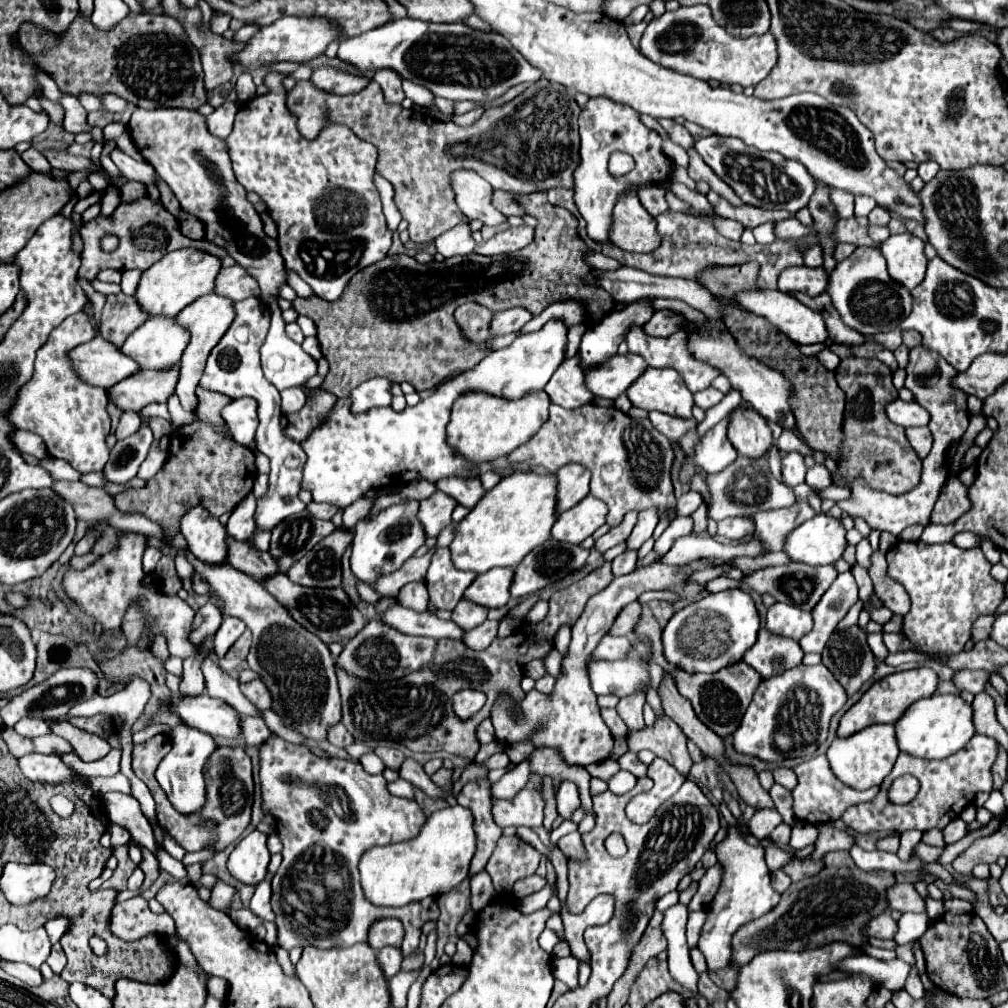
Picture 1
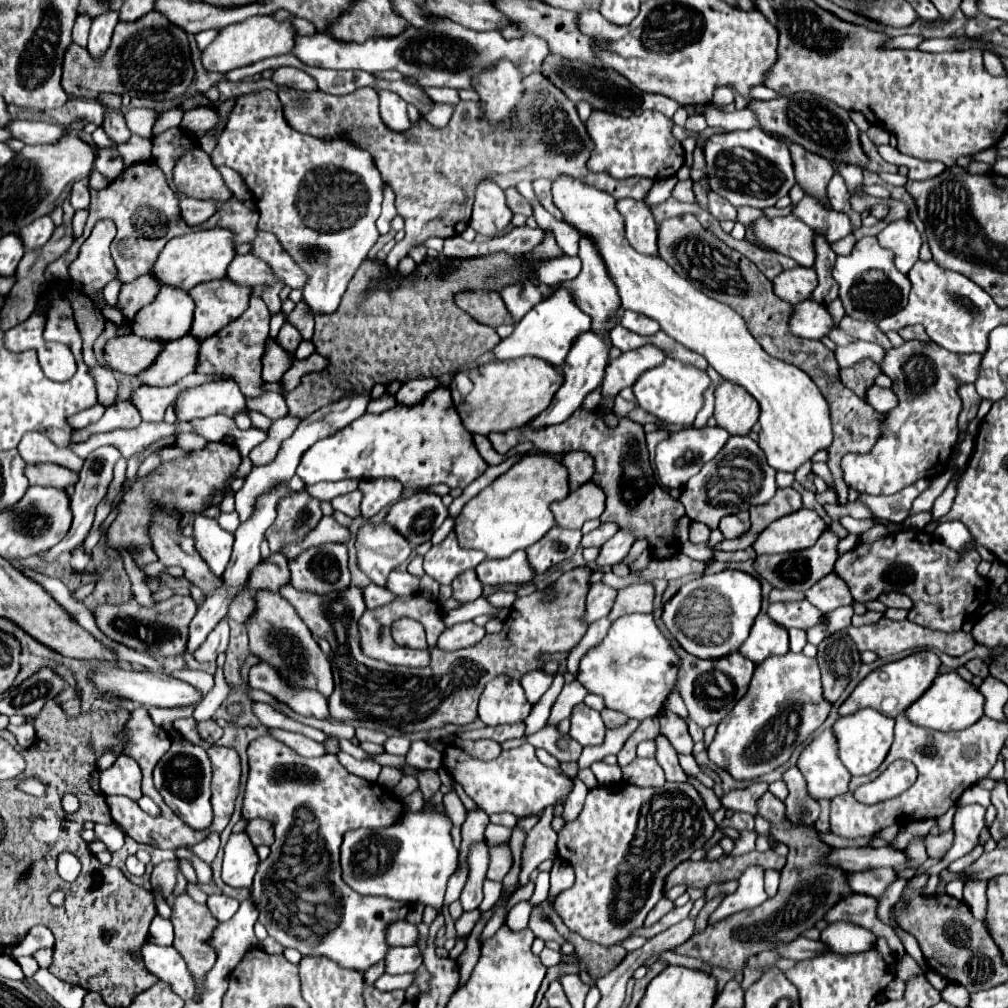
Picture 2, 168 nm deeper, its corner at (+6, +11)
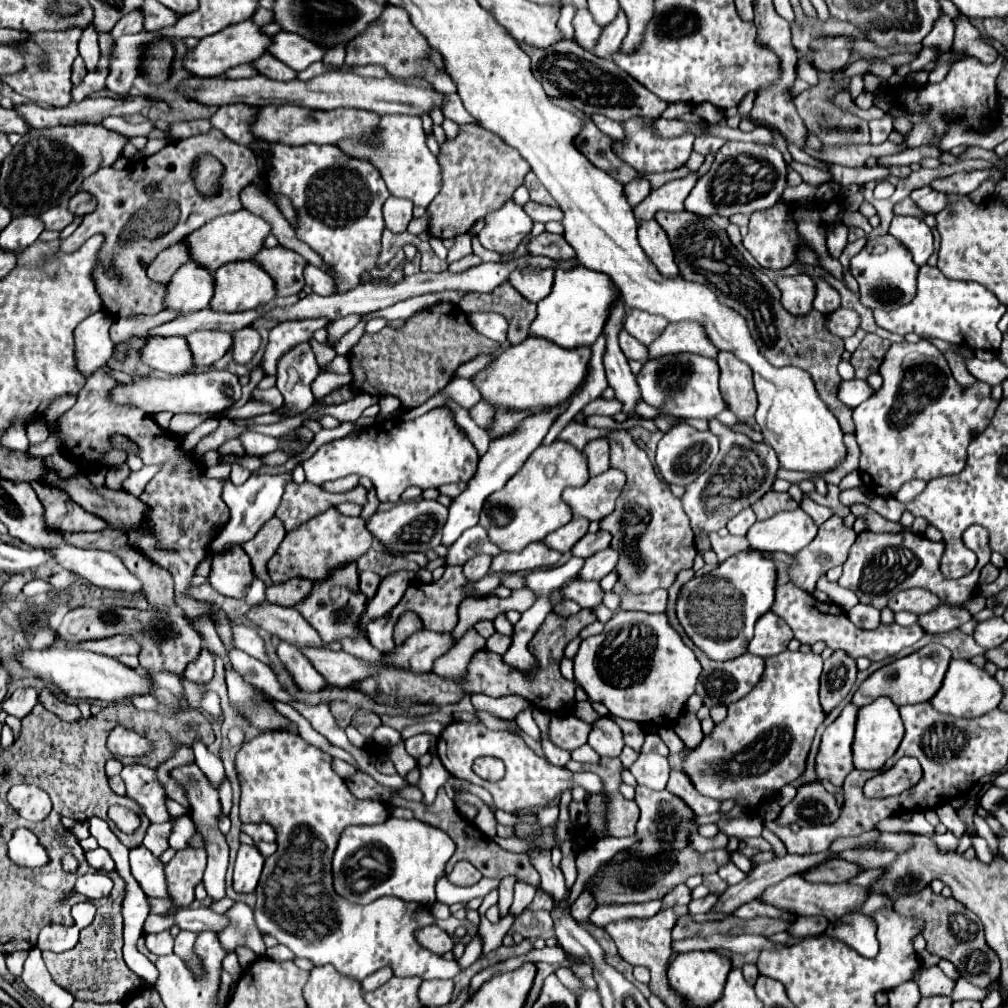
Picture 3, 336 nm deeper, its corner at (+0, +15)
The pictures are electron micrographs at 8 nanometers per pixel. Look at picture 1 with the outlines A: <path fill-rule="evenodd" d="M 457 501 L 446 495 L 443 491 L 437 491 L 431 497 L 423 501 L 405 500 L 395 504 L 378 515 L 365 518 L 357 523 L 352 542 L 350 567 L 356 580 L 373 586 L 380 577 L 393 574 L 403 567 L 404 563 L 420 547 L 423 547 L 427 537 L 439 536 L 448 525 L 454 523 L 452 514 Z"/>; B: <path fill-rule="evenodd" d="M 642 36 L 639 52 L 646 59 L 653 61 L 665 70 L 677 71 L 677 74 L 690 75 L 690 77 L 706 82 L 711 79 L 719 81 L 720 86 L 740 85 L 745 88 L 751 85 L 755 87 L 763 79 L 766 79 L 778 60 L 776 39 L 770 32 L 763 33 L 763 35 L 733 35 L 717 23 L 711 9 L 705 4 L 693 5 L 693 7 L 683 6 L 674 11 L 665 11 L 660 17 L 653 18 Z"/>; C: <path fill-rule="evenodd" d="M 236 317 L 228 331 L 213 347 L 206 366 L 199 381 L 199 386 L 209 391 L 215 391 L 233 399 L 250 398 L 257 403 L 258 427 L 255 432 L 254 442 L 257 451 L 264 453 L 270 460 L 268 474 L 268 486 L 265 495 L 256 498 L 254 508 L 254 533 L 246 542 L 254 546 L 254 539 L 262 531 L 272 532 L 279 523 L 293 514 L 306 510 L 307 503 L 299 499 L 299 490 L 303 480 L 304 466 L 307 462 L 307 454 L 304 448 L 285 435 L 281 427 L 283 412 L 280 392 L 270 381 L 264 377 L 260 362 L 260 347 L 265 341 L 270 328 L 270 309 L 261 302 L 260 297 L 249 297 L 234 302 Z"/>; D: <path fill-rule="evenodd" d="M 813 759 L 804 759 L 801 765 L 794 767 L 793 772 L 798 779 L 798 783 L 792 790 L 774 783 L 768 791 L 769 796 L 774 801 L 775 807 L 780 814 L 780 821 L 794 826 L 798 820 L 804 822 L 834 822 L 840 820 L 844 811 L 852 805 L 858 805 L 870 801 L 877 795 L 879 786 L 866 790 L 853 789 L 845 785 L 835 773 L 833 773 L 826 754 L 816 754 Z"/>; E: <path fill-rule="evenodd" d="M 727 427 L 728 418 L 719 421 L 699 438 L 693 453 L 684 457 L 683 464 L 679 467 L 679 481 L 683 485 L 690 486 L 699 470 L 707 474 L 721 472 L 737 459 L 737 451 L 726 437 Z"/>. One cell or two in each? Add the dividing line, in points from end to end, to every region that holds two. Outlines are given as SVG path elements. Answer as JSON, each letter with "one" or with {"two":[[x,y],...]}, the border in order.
{"A":{"two":[[418,502],[416,519],[421,525],[425,538]]},"B":"one","C":"one","D":{"two":[[792,790],[792,810],[798,819]]},"E":"one"}

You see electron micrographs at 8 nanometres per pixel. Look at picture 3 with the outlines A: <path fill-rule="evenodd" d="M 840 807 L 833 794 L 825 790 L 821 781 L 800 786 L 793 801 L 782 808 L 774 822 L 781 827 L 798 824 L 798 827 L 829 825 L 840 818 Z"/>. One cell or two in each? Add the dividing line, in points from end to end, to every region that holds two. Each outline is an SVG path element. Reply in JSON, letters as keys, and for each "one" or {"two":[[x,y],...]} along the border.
{"A":"one"}

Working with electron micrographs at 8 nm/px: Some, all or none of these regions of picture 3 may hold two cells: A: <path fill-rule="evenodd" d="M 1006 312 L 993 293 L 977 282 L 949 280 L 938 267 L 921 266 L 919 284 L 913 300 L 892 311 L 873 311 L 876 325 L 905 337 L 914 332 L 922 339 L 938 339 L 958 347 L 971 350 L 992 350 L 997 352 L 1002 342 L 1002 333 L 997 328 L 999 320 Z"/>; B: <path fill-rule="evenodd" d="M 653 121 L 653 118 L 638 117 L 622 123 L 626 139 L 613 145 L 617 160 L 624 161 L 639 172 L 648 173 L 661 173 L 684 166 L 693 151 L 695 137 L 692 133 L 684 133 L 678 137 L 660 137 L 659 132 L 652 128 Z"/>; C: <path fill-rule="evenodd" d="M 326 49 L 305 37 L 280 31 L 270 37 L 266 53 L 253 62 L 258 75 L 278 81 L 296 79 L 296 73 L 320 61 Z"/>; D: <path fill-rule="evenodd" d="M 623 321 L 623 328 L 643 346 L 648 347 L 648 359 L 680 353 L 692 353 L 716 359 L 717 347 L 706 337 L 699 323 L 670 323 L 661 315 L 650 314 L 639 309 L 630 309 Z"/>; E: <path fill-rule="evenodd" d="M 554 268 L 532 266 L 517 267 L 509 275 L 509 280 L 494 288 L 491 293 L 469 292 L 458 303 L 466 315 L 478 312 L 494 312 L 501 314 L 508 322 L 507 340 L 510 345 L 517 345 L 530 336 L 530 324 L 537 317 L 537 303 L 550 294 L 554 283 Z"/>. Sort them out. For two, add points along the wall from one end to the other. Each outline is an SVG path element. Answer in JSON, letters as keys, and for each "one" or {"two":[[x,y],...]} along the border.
{"A":"one","B":"one","C":{"two":[[266,53],[283,61],[296,72]]},"D":{"two":[[669,322],[659,335],[648,347]]},"E":{"two":[[508,280],[527,299],[536,303]]}}

